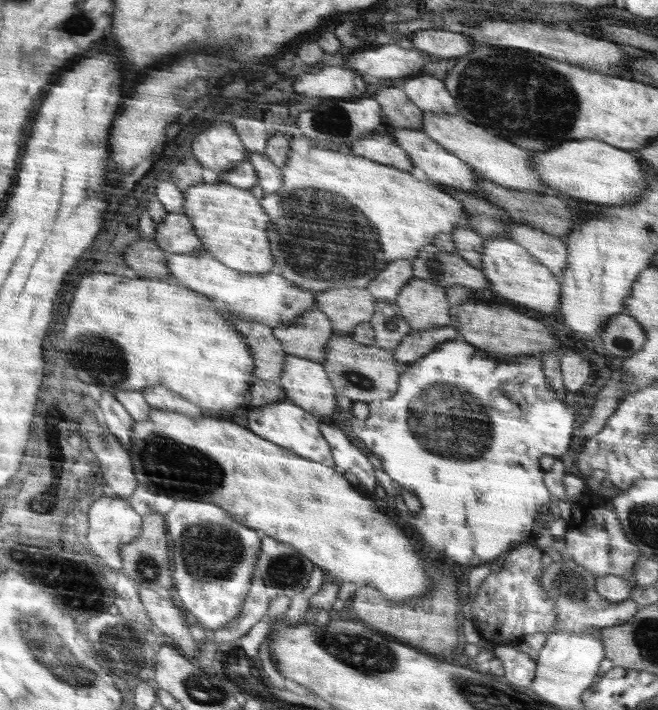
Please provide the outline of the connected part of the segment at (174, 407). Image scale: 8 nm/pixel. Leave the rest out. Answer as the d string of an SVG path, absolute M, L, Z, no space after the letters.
M152 386L150 390L144 390L141 393L144 394L146 402L152 409L173 411L176 414L190 416L190 418L200 418L202 416L202 410L198 406L186 402L180 394L172 392L166 386L158 386L158 388Z

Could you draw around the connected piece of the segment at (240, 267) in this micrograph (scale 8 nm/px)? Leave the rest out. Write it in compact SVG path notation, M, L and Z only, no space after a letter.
M216 182L215 184L198 184L186 190L184 194L184 206L182 213L192 223L198 240L202 241L202 251L208 252L222 264L243 273L256 273L270 271L274 266L274 255L268 241L268 224L270 216L260 205L261 199L256 198L249 190L236 188L226 183Z

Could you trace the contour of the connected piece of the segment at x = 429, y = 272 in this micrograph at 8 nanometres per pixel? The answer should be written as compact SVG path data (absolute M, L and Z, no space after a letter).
M424 246L412 261L412 273L438 286L462 286L474 290L491 289L490 281L480 268L472 266L456 252L442 252L436 246Z

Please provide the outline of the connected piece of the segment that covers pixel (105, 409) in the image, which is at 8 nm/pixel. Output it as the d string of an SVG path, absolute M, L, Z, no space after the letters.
M108 392L102 394L100 398L100 410L104 416L106 428L116 436L118 442L127 450L130 449L132 436L128 438L128 434L132 434L132 426L134 419L128 414L128 411L118 402L117 398L112 398Z

